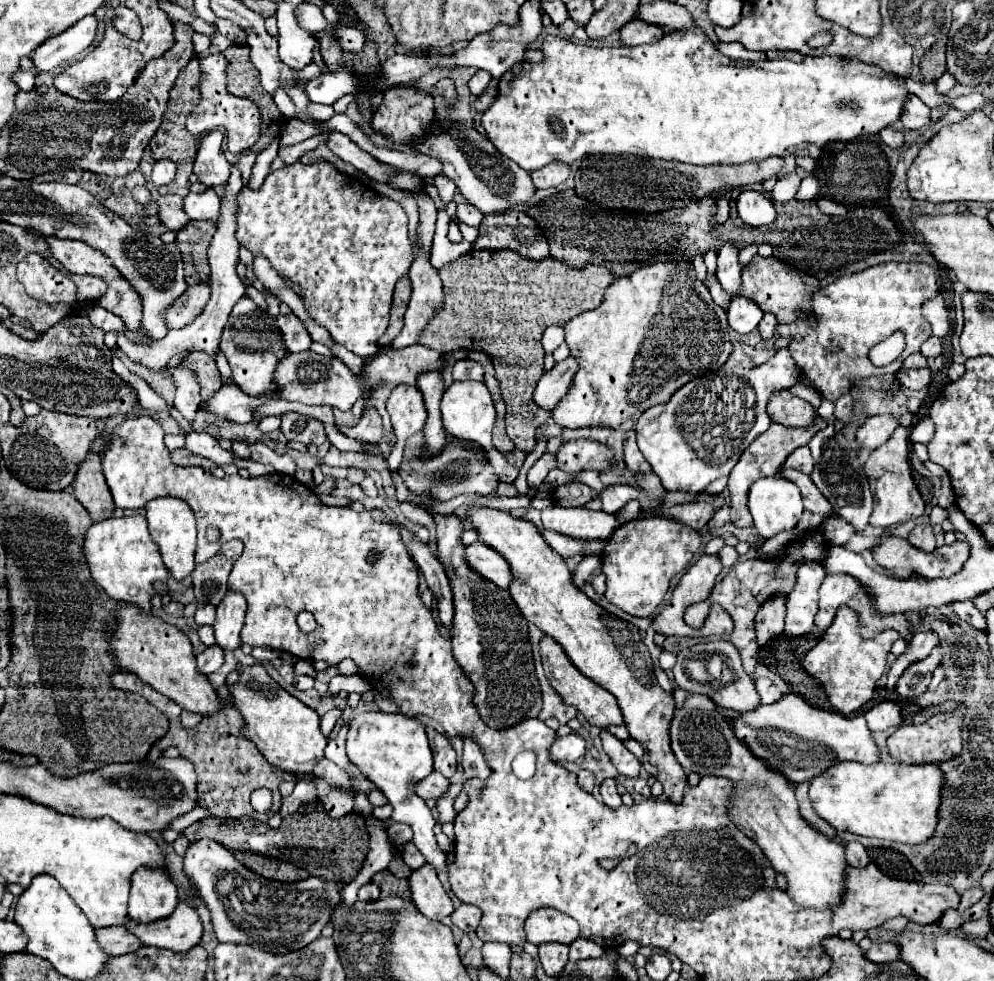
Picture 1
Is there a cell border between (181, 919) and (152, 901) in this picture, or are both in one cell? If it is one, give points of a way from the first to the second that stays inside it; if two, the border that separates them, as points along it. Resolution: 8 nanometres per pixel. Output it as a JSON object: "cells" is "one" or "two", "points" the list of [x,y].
{"cells":"two","points":[[128,914],[134,919],[134,922],[155,922],[157,919],[171,916],[180,901]]}

